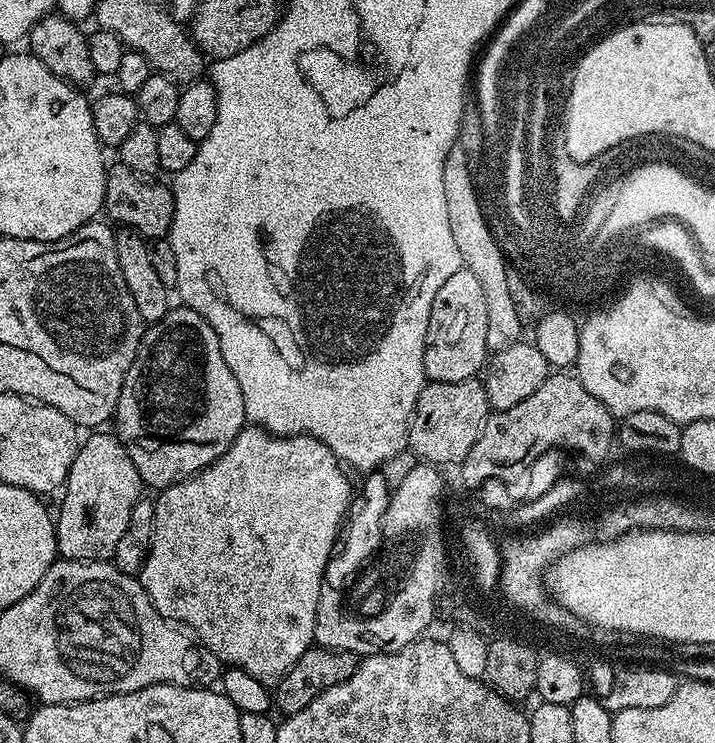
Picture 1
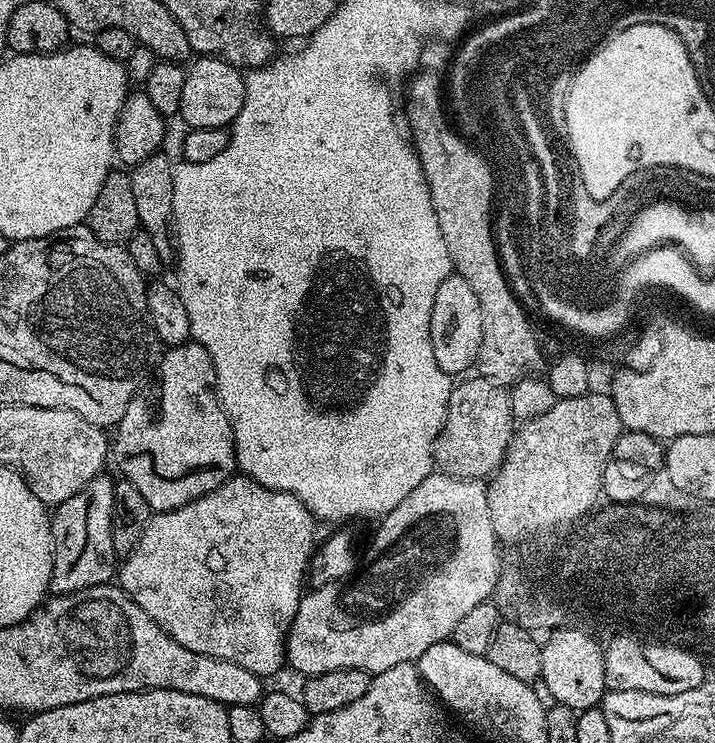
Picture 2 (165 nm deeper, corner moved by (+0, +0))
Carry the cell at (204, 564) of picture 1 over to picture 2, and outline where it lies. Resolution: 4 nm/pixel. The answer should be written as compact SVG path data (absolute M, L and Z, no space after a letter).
M233 474L225 484L218 486L213 492L202 498L169 512L155 513L149 520L138 546L119 565L118 584L135 604L142 606L142 610L146 610L146 614L150 614L153 622L167 636L174 638L174 642L186 646L186 650L194 650L198 654L229 660L242 666L242 670L250 670L258 677L267 678L267 676L274 675L280 667L283 669L286 664L288 631L296 617L300 598L306 591L306 577L309 575L309 564L312 561L314 545L317 543L316 528L312 523L314 523L312 513L294 494L277 492L262 486L250 476Z

